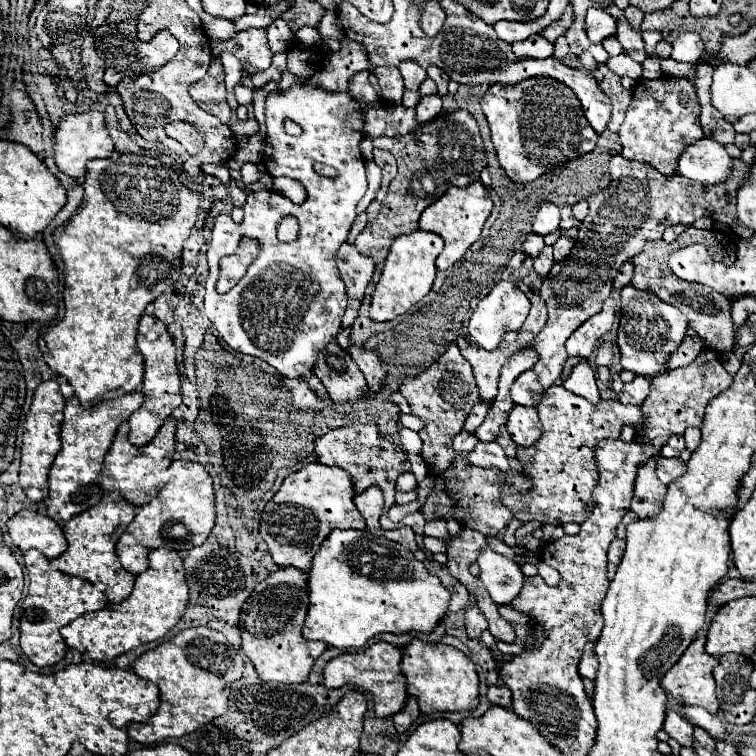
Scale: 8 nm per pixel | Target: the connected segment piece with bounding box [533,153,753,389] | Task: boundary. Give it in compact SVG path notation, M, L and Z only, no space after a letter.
M619 153L611 157L609 187L587 199L589 215L583 219L573 251L569 253L569 257L565 257L565 261L555 263L549 275L543 279L541 299L547 303L549 319L533 343L539 355L533 371L537 373L543 389L549 389L563 371L563 365L567 361L565 341L583 321L587 321L603 307L603 301L611 293L617 269L625 261L641 253L647 241L661 239L665 227L677 223L691 225L699 217L709 217L713 221L727 223L739 237L753 235L751 229L737 221L737 211L733 205L737 187L747 171L749 165L743 159L733 159L733 173L729 181L705 185L681 175L665 177L657 173L657 169L653 169L651 165L629 161Z

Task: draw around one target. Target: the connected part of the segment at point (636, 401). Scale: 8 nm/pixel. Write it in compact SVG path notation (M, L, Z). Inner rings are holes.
M635 377L631 383L625 383L623 391L617 395L617 399L623 405L643 405L645 397L649 395L649 379L647 377Z

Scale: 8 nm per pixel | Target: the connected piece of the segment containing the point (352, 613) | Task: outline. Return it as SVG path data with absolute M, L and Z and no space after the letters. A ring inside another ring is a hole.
M335 529L321 543L317 553L313 555L313 565L307 573L309 587L309 611L303 625L305 639L319 639L337 649L359 649L371 637L379 633L407 633L421 631L429 633L437 625L439 619L445 617L451 593L441 585L441 581L431 575L421 561L413 557L403 545L393 543L389 539L375 539L369 531L353 531L353 529Z

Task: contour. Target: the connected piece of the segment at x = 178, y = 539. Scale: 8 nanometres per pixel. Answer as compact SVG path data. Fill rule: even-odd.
M179 459L169 467L169 481L161 493L147 505L137 509L135 521L129 523L121 539L117 541L117 559L131 575L139 575L147 569L147 553L157 547L169 547L175 551L193 549L201 545L215 525L215 497L213 483L203 465Z

